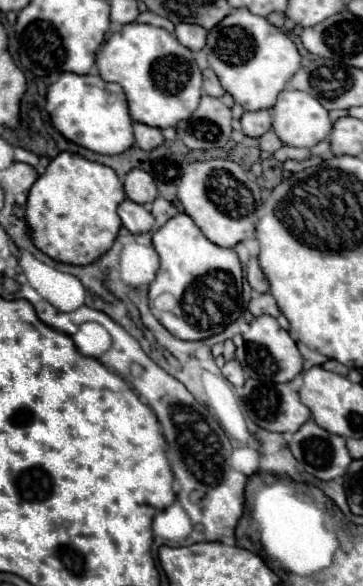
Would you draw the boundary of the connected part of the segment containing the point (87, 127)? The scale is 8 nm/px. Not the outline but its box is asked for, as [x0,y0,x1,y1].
[47,72,135,154]

